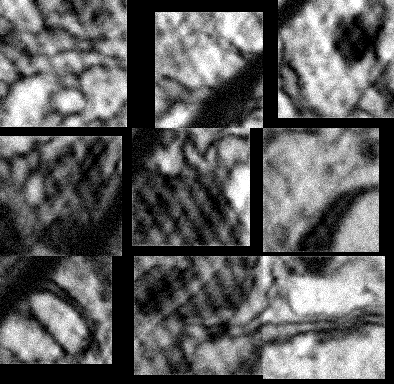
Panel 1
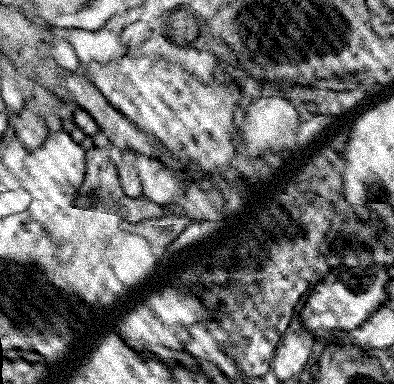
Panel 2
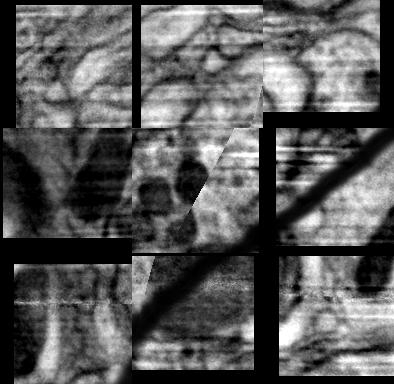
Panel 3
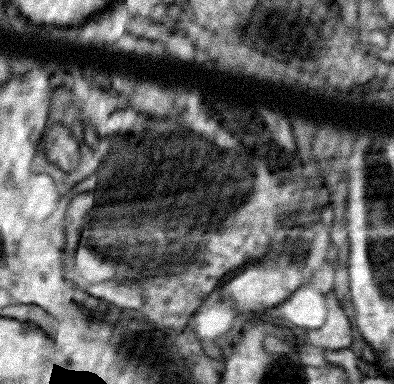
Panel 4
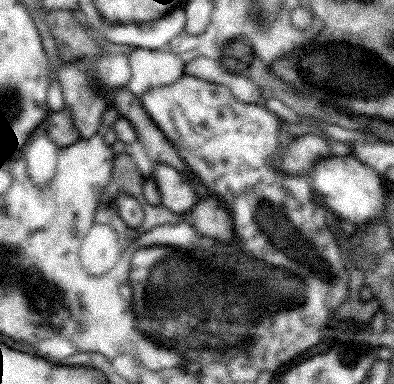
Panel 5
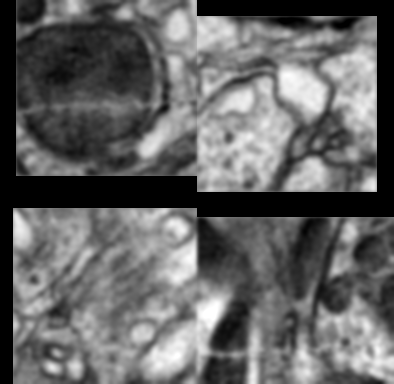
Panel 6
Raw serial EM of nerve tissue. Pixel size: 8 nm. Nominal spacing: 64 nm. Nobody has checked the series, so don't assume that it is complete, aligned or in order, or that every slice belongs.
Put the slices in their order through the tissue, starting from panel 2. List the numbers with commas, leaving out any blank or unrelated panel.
2, 5, 4, 6, 3, 1

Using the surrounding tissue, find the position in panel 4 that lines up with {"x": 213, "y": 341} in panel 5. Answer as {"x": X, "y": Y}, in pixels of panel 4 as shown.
{"x": 159, "y": 250}

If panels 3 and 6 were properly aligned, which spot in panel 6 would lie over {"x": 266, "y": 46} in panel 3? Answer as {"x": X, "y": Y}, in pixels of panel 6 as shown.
{"x": 283, "y": 61}

